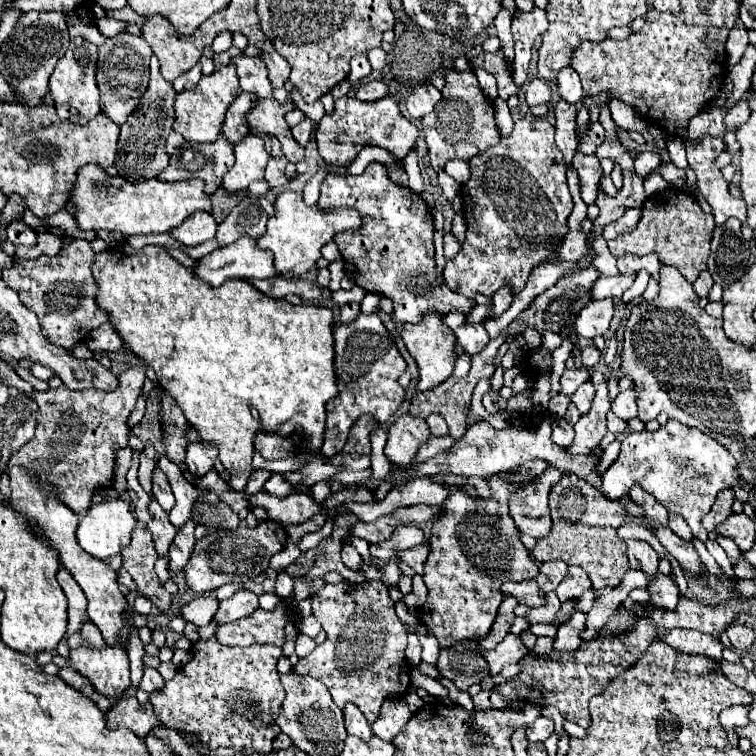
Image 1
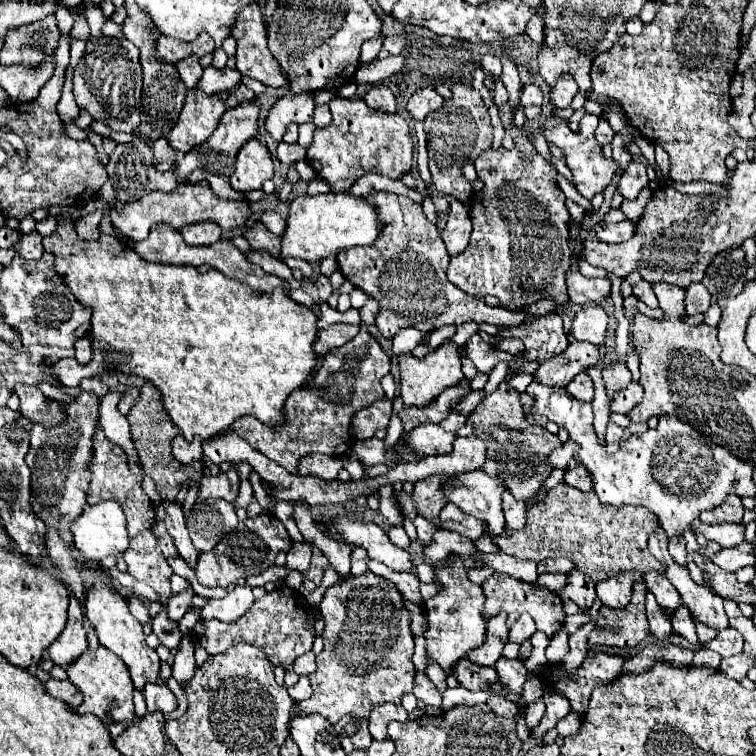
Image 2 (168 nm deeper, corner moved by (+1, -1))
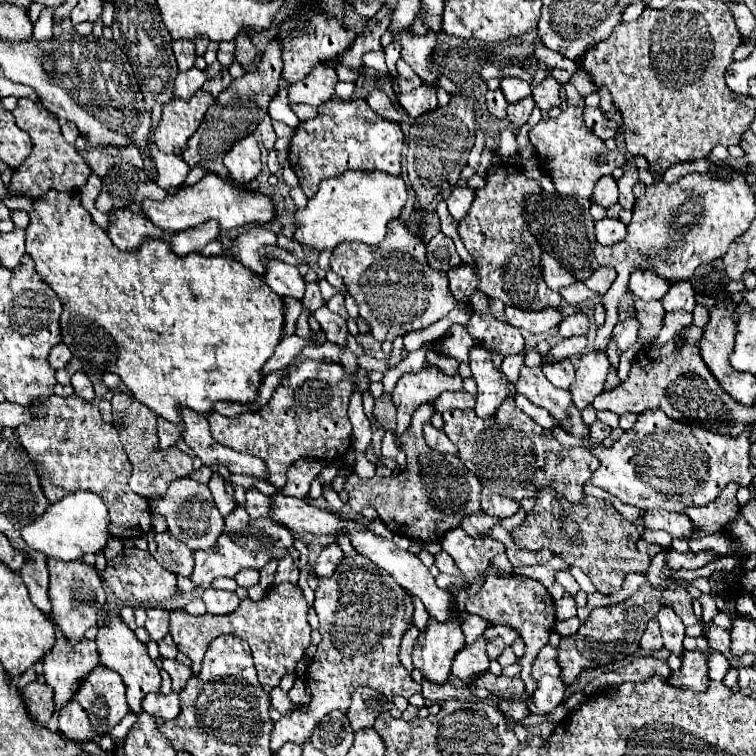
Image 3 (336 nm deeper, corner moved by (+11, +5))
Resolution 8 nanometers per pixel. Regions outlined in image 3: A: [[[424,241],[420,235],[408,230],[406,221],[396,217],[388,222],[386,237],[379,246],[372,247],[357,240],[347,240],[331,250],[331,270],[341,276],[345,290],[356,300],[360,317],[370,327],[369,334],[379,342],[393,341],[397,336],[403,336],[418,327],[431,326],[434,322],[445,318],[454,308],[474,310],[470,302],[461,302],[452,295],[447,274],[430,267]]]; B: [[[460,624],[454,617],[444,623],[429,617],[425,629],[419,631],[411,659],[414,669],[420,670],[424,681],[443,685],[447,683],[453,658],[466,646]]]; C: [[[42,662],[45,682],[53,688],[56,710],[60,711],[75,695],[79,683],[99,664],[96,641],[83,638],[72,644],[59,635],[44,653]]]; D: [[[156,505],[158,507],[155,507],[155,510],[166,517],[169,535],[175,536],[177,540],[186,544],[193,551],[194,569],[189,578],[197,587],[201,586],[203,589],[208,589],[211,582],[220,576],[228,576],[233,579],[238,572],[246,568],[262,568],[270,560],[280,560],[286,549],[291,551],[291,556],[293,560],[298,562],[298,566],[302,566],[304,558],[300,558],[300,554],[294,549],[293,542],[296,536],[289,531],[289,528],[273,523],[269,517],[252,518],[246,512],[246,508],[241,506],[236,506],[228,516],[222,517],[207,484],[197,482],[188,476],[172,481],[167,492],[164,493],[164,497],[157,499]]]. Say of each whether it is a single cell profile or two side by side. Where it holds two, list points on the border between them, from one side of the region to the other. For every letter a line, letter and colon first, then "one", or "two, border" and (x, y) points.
A: one
B: one
C: one
D: two, border (225, 517), (223, 530), (217, 537), (216, 544), (209, 549), (195, 549), (193, 551)

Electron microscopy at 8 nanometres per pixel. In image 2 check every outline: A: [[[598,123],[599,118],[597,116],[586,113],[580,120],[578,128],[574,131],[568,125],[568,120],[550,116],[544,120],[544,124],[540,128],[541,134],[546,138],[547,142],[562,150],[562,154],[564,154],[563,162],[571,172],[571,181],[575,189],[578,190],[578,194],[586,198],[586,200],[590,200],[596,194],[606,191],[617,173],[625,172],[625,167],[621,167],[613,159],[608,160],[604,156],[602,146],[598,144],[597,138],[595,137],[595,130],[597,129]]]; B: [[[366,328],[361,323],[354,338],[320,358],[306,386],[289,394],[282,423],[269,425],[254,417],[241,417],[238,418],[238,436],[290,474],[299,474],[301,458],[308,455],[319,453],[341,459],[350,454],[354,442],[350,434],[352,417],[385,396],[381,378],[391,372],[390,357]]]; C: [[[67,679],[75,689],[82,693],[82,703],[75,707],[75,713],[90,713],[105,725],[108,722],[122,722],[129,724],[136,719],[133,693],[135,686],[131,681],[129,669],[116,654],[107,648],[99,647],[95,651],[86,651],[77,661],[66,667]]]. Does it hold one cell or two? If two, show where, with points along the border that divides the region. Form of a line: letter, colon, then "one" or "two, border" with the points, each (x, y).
A: one
B: one
C: one

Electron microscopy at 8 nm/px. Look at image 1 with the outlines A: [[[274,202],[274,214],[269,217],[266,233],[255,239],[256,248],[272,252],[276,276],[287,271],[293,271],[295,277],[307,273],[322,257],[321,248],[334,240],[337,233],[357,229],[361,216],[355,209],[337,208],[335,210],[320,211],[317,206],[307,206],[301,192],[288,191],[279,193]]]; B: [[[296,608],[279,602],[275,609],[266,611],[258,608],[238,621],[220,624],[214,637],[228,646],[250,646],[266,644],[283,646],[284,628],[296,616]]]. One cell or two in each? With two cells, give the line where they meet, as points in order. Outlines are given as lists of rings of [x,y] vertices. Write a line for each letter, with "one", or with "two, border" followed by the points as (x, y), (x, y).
A: one
B: one

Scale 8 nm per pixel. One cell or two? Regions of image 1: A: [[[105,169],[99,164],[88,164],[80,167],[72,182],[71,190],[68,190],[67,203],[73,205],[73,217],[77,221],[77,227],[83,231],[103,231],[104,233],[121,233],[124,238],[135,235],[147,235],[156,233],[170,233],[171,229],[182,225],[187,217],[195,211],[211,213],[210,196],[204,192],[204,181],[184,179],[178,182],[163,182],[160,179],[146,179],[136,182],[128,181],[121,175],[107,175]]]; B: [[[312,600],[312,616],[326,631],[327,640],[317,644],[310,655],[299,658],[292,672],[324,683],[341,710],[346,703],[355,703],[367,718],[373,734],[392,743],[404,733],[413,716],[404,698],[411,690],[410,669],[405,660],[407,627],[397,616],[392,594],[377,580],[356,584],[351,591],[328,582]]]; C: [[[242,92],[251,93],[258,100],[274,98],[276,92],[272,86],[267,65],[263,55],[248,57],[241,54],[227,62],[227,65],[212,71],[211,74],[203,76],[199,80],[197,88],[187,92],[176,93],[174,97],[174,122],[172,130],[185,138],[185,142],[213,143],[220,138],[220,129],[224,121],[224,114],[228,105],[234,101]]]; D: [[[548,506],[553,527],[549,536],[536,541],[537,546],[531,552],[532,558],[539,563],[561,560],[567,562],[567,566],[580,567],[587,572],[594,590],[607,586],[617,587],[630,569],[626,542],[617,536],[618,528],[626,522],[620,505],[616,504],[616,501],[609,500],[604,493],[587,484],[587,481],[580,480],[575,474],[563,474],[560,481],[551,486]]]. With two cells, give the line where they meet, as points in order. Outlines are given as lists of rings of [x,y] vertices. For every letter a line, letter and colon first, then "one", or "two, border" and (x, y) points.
A: one
B: two, border (403, 696), (388, 697), (380, 705), (378, 715), (371, 724)
C: two, border (233, 59), (237, 82), (242, 91)
D: one

